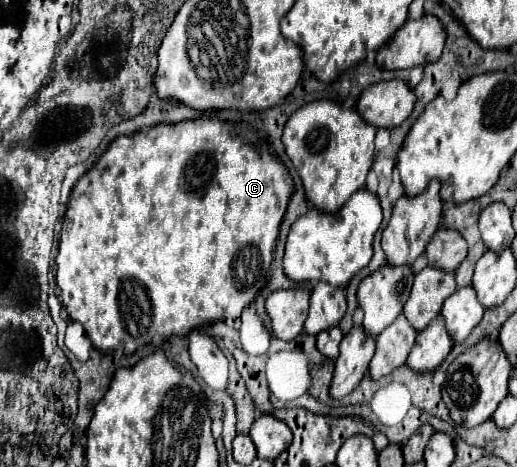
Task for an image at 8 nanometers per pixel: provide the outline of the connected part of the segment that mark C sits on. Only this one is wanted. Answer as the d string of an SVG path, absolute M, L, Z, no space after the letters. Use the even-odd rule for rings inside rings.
M202 117L176 125L156 125L146 133L134 133L128 137L120 135L96 161L96 165L78 179L68 201L68 211L64 217L56 255L56 285L60 289L60 299L68 317L84 327L88 339L96 349L110 351L126 345L128 353L152 343L154 339L170 339L174 335L186 337L192 329L200 329L204 323L214 323L228 317L238 319L244 307L254 301L254 297L268 281L272 251L278 239L288 199L290 177L286 173L286 167L268 151L268 145L258 139L258 135L244 123L220 123L218 117Z

